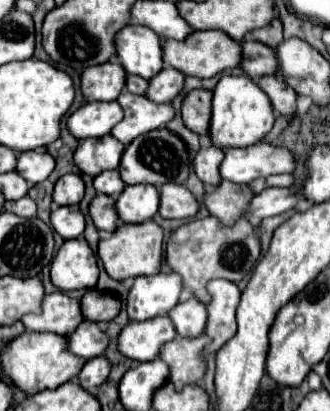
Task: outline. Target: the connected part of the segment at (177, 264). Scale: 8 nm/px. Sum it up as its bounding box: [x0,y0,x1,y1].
[166,216,260,304]

